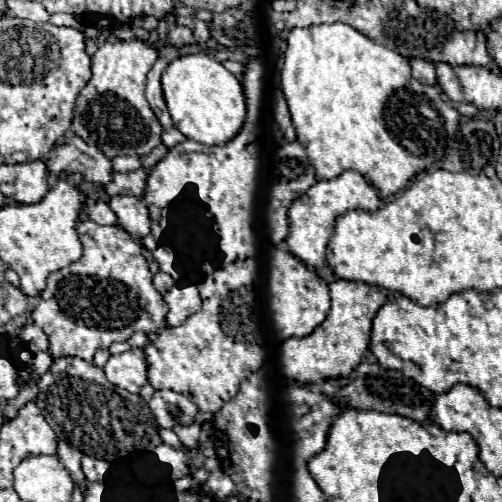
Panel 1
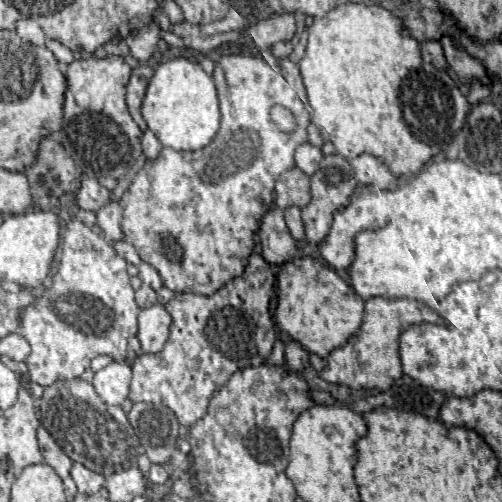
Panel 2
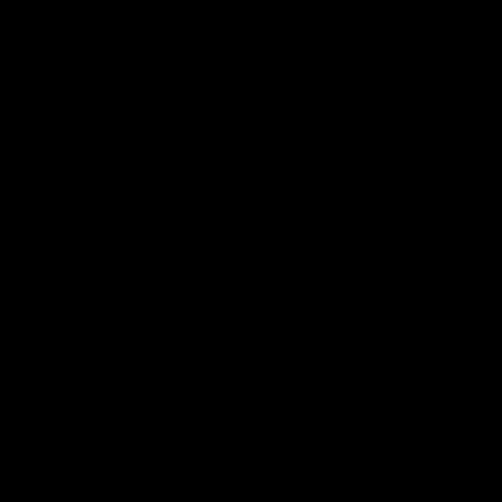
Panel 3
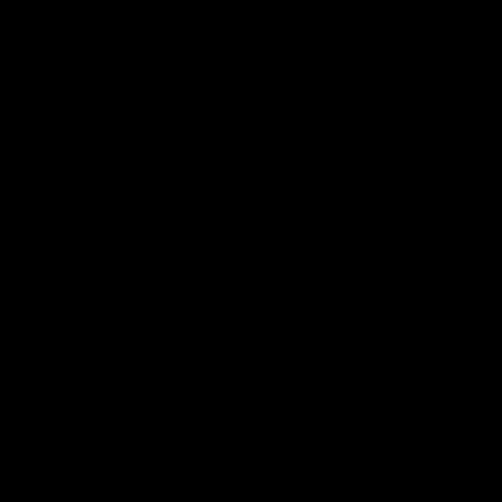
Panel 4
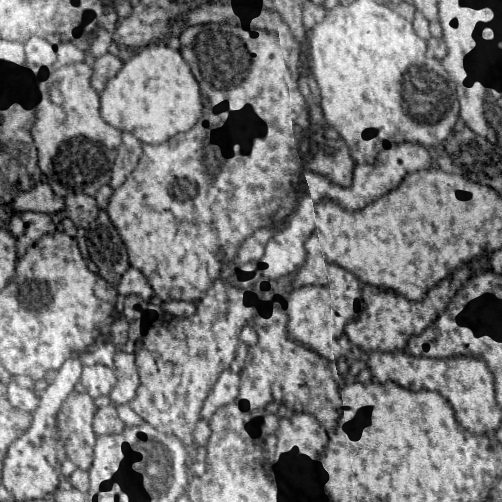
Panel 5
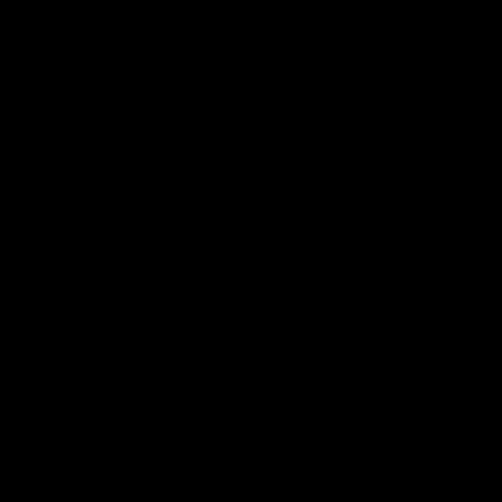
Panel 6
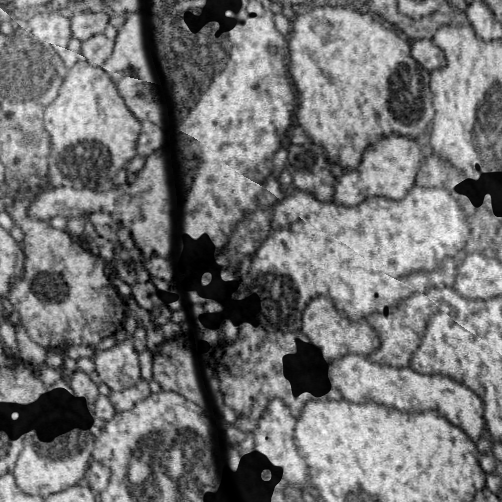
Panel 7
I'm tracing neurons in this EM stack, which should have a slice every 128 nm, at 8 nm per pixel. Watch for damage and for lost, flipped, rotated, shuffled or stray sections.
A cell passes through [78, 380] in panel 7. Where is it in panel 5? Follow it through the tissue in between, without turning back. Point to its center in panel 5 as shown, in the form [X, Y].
[75, 418]

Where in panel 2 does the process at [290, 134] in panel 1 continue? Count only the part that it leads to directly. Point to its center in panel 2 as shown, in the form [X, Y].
[290, 70]

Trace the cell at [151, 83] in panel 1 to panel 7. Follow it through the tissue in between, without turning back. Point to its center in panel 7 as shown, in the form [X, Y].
[97, 50]

